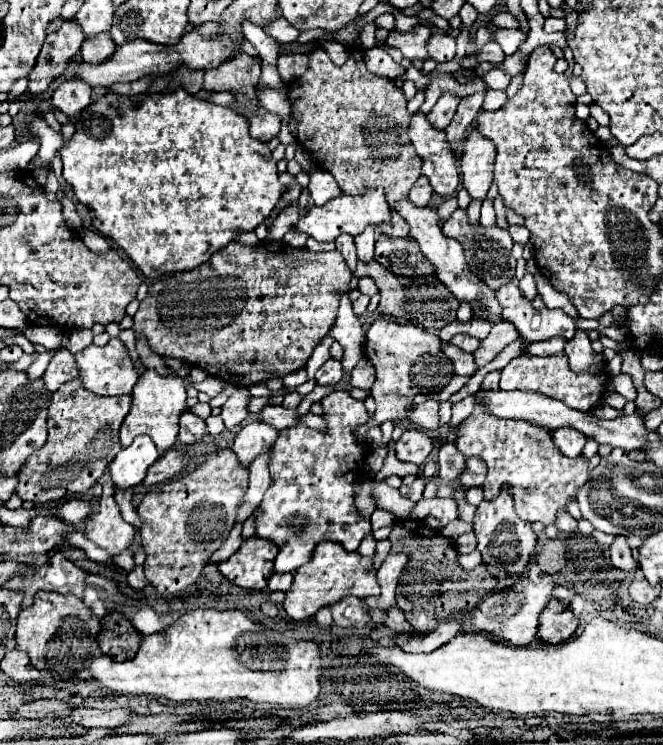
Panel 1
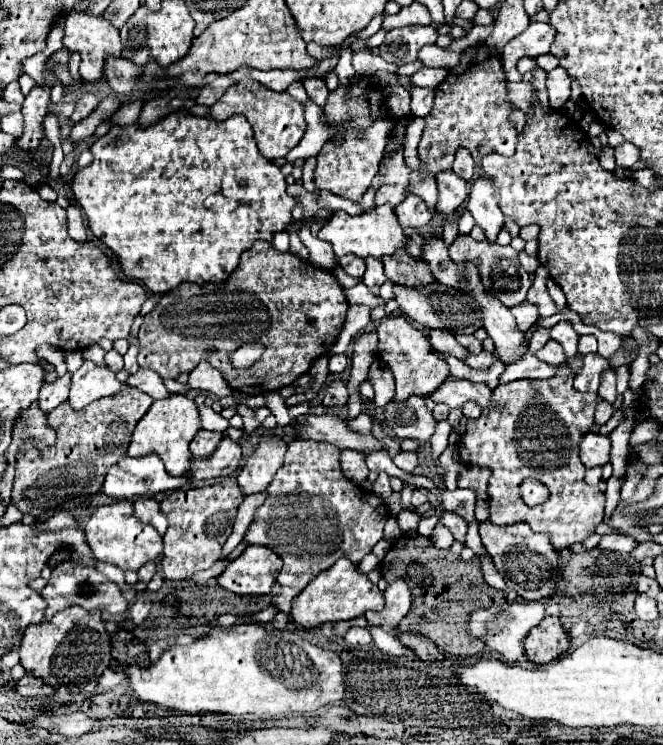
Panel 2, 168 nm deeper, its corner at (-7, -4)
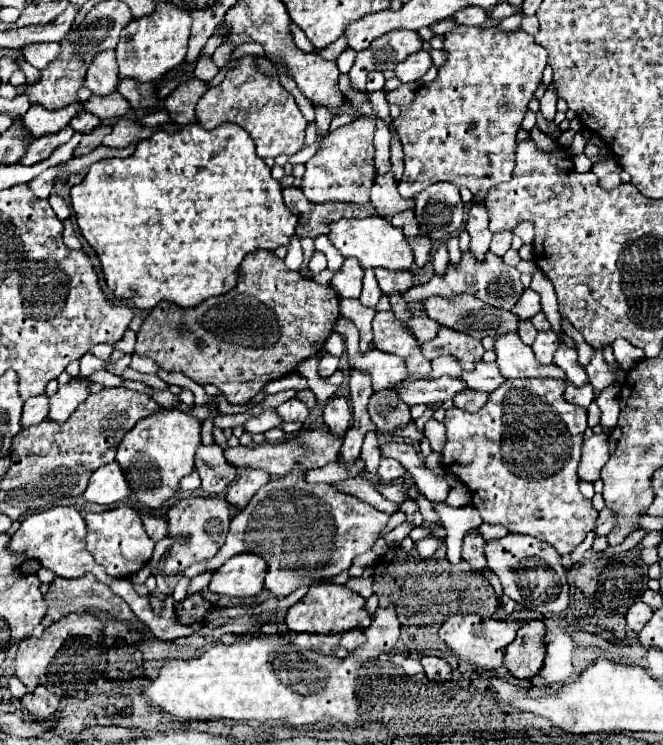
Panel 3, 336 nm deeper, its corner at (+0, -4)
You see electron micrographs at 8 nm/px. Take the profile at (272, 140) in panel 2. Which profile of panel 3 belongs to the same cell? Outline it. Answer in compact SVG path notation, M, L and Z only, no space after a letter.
M244 56L238 66L228 70L224 80L208 90L196 104L196 118L204 128L216 128L224 122L242 126L256 144L260 158L276 158L280 154L296 154L304 146L306 120L296 106L294 96L282 88L278 78L260 74L254 66L254 56Z

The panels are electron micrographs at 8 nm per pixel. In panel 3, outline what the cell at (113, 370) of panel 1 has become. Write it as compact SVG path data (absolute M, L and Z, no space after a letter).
M82 376L70 378L70 382L60 386L58 392L50 398L48 418L56 422L64 422L88 396L90 396L90 380Z

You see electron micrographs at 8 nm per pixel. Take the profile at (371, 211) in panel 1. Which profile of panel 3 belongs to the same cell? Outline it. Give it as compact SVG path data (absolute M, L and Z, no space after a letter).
M382 216L368 218L342 218L338 222L330 222L328 240L344 258L358 258L362 268L388 268L388 270L410 270L414 264L414 254L404 234L398 226L392 226L390 220Z

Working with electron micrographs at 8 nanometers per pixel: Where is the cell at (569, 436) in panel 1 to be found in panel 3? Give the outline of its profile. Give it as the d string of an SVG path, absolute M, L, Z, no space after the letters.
M592 434L590 438L584 440L582 446L582 460L578 466L578 476L580 480L596 482L600 478L602 466L608 462L610 452L608 452L608 434Z

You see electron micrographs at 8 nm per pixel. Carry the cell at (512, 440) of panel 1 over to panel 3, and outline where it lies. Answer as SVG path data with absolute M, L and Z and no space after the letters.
M556 378L506 380L500 388L496 388L488 396L488 402L476 414L454 410L454 408L446 410L444 424L446 424L446 438L448 438L448 442L446 442L444 450L442 450L444 468L448 472L456 474L468 486L468 490L472 494L472 504L478 508L478 512L482 516L482 522L486 522L486 524L502 524L502 526L506 526L514 534L528 534L528 536L534 536L538 540L546 540L546 542L550 542L556 548L558 554L570 554L578 544L582 544L582 540L594 528L596 518L598 518L598 510L592 506L592 502L588 498L584 498L580 494L580 490L578 490L578 474L576 474L576 468L578 468L578 462L580 462L580 448L582 448L582 442L584 442L584 430L586 430L586 410L582 406L566 402L564 400L564 390L566 390L566 380L556 380Z

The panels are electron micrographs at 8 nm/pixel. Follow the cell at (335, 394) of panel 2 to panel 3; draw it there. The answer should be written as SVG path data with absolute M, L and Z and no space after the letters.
M334 396L334 398L326 400L324 410L322 410L322 418L328 424L330 432L344 434L350 426L350 420L352 420L352 412L350 412L350 406L348 406L346 398Z

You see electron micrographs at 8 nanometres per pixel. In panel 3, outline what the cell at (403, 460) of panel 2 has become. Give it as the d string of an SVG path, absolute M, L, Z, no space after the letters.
M382 458L380 460L380 468L378 468L378 474L384 482L390 482L390 480L396 480L400 476L404 476L404 466L400 466L400 462L392 460L392 458Z

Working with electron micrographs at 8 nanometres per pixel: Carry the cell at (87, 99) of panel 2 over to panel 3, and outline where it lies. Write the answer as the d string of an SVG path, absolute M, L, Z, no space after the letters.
M78 112L72 120L70 120L70 126L76 130L76 132L90 132L90 130L94 130L96 126L100 124L100 118L98 116L94 116L94 114L90 114L90 112Z

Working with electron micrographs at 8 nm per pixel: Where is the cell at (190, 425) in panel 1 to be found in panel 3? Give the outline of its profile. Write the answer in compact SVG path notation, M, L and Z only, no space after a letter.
M200 444L196 450L196 470L202 480L206 494L220 494L236 478L236 468L230 466L220 450L214 444Z

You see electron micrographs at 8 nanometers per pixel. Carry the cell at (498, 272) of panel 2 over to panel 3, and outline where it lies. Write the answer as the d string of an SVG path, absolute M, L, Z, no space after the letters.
M466 250L466 252L462 252L462 260L458 264L448 264L444 274L434 274L434 278L430 278L426 284L412 286L410 290L402 294L402 298L406 302L412 302L412 300L424 300L430 296L472 294L472 296L480 298L484 304L490 304L494 308L512 310L512 306L518 302L522 290L524 290L524 286L520 282L520 272L516 268L504 264L504 260L500 256L488 252L484 256L484 260L478 260L472 256L470 250Z

